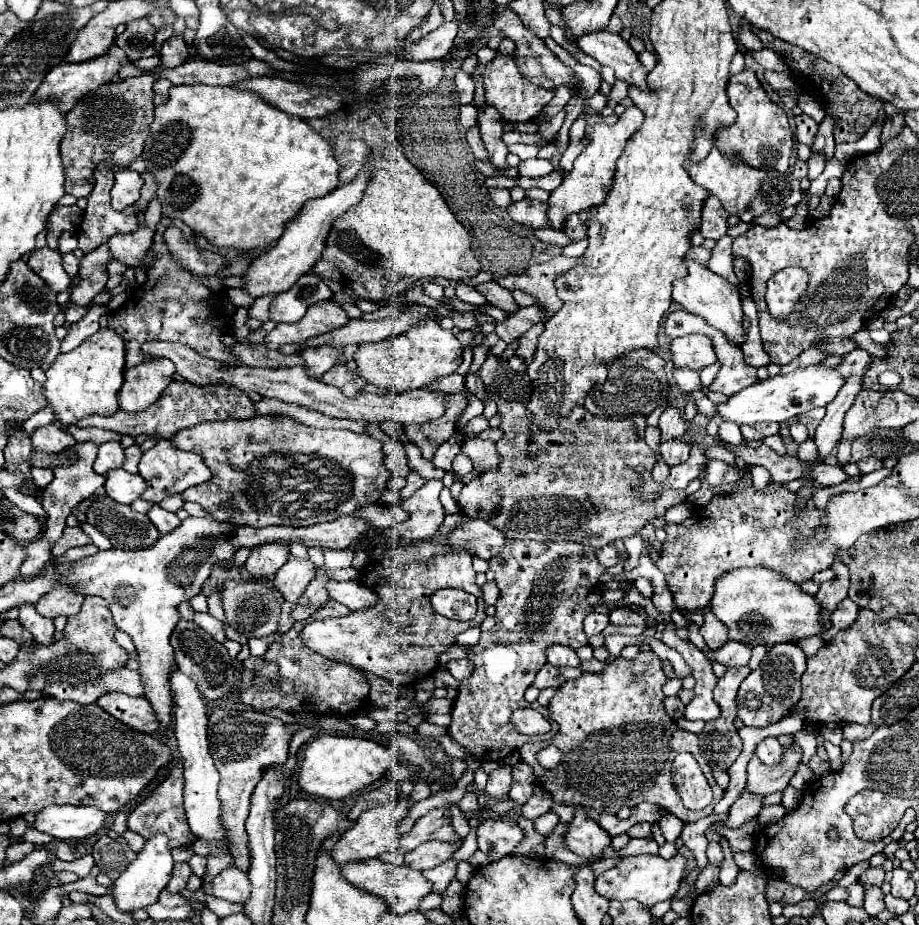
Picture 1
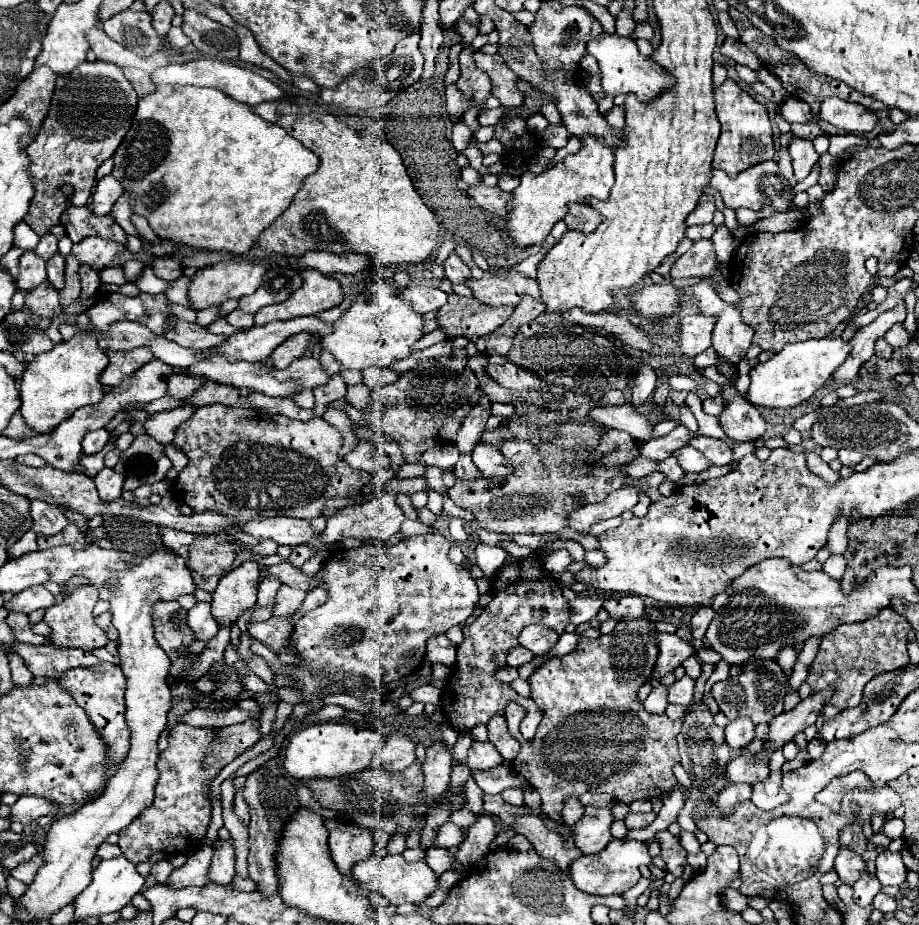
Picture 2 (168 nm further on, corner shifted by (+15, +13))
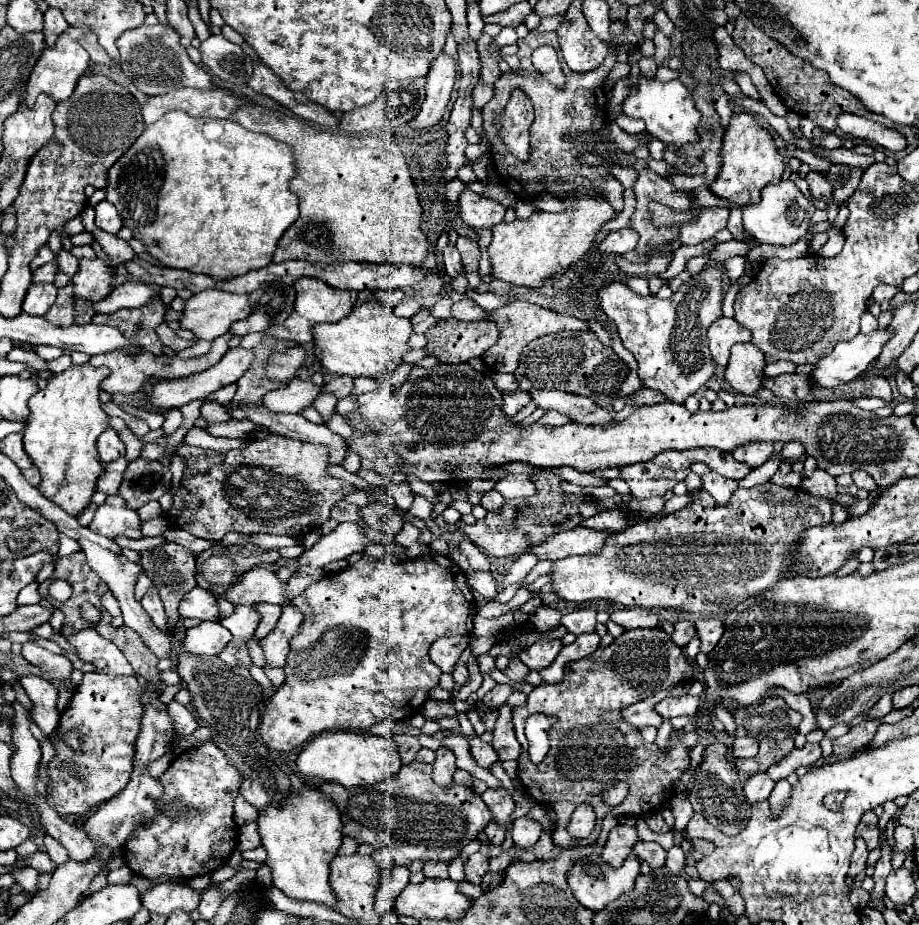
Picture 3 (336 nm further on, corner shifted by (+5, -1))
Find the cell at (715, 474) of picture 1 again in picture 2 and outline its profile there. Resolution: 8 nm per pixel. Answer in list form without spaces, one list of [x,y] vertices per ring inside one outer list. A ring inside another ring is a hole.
[[[698,437],[698,439],[692,439],[690,445],[698,449],[710,461],[710,465],[722,467],[722,465],[730,465],[732,461],[732,451],[724,441],[718,441],[712,437]]]

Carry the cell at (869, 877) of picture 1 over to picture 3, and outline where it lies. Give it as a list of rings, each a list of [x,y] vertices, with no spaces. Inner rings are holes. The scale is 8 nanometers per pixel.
[[[868,811],[862,815],[860,825],[856,829],[856,837],[862,837],[868,843],[868,849],[876,849],[880,843],[880,829],[878,829],[878,817],[874,811]]]

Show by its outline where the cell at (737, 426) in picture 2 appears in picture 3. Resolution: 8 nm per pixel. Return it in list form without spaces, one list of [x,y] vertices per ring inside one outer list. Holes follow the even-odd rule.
[[[748,443],[748,445],[738,447],[732,455],[740,463],[748,463],[750,467],[760,467],[762,463],[770,459],[772,443]]]

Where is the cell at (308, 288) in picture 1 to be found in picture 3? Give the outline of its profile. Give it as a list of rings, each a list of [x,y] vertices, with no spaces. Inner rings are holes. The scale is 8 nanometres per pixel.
[[[270,283],[256,289],[250,293],[252,313],[242,321],[232,323],[230,333],[234,337],[244,337],[248,333],[260,333],[272,325],[284,323],[294,309],[294,299],[294,289],[284,283]]]

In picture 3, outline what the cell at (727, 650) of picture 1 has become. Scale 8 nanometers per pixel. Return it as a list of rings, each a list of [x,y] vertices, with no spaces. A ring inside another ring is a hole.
[[[670,689],[666,691],[660,691],[656,695],[652,695],[650,699],[644,699],[644,701],[638,701],[630,707],[624,707],[622,711],[622,719],[626,719],[630,723],[630,727],[636,727],[636,729],[642,729],[642,727],[648,727],[648,725],[654,725],[654,727],[660,727],[662,725],[662,719],[656,717],[654,713],[654,705],[662,699],[666,699],[670,695]]]

